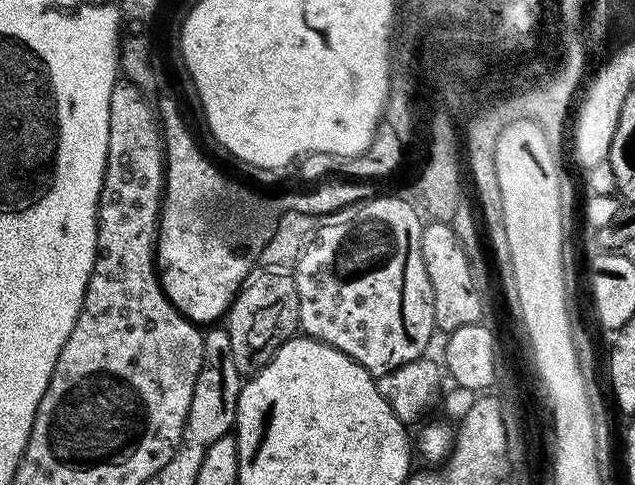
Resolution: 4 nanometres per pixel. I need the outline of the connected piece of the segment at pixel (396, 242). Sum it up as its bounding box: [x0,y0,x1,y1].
[292,195,436,378]

